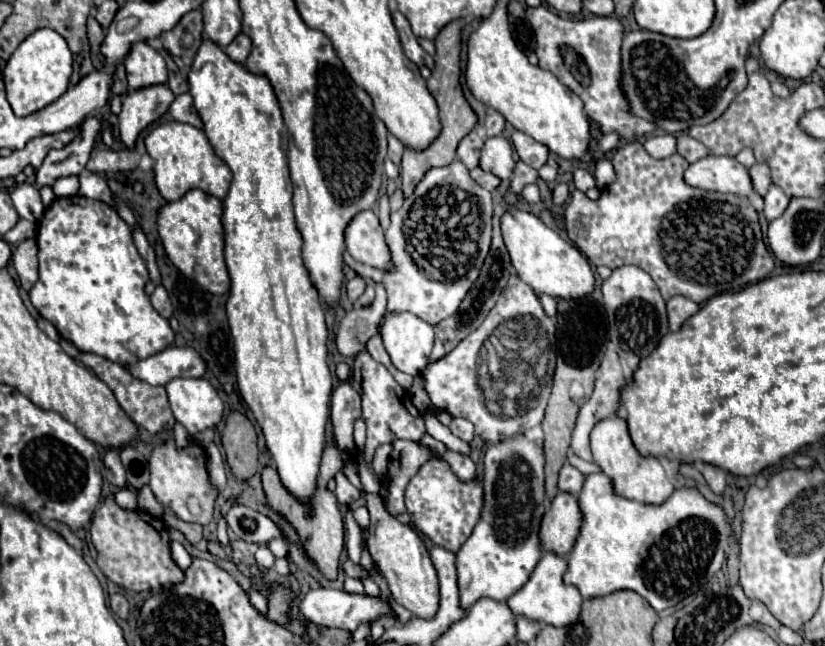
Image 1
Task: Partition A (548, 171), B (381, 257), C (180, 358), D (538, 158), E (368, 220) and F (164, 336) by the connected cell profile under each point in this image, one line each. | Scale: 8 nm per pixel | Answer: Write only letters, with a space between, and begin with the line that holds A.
A
B E
C
D
F

